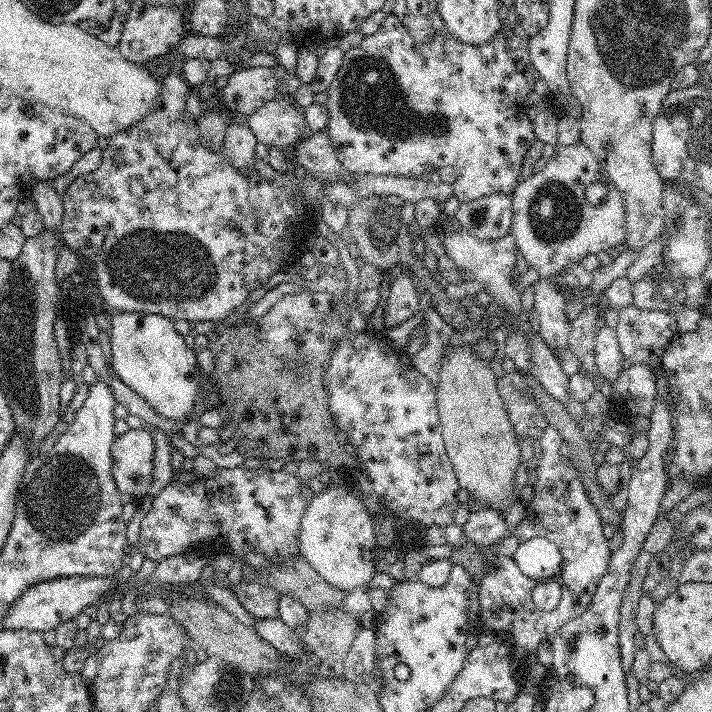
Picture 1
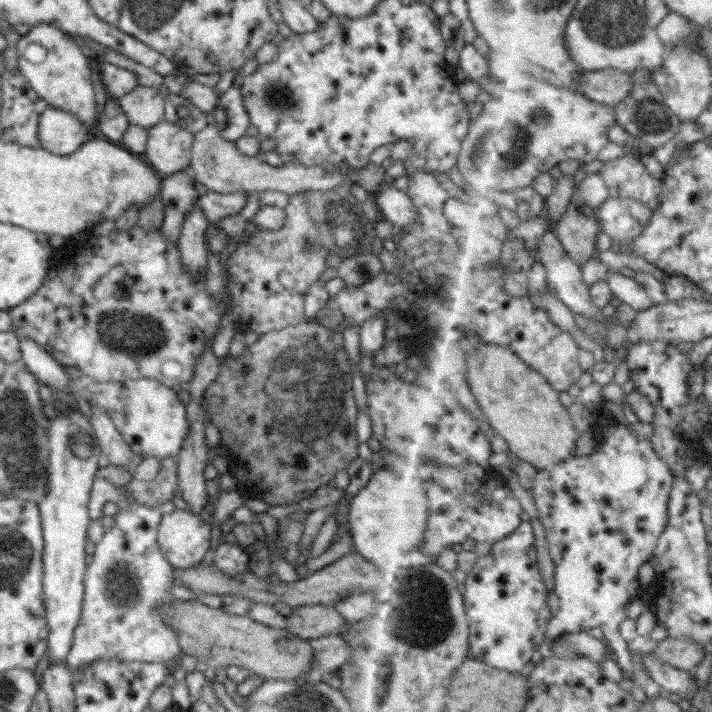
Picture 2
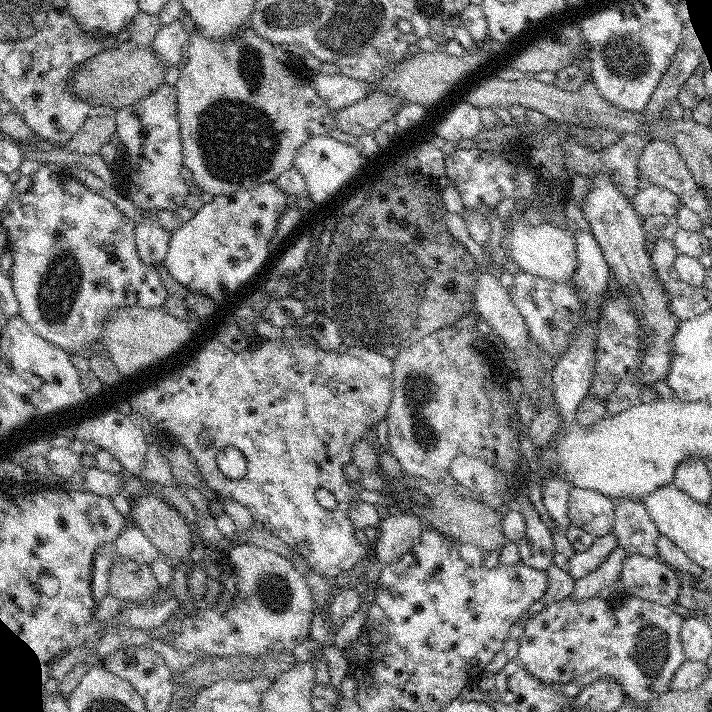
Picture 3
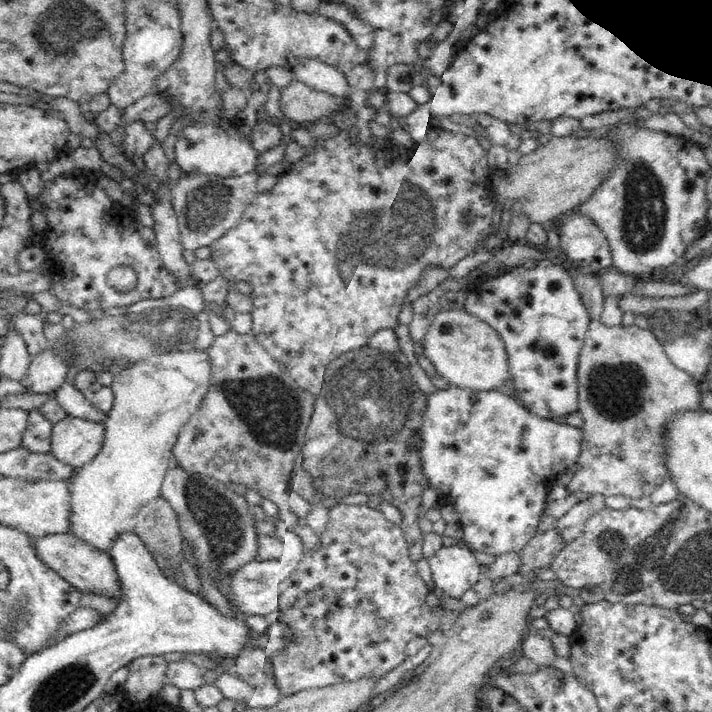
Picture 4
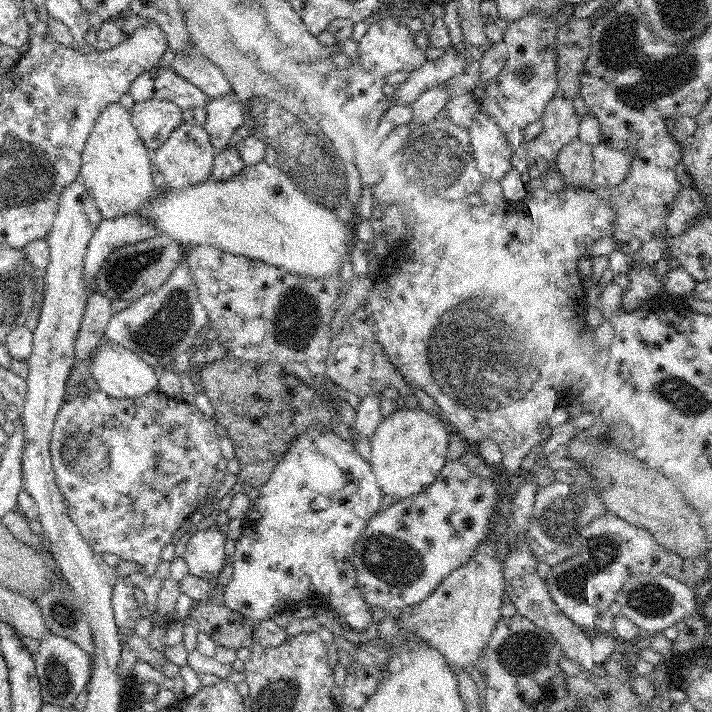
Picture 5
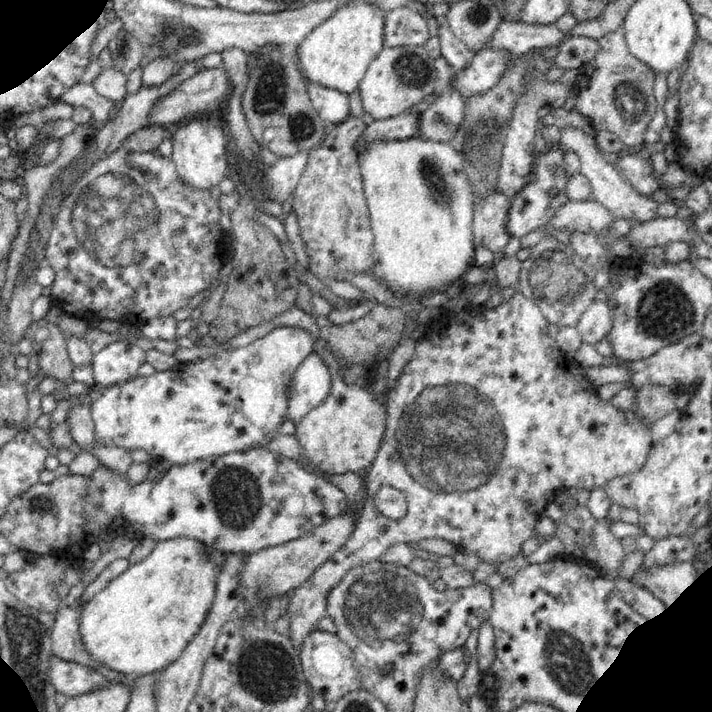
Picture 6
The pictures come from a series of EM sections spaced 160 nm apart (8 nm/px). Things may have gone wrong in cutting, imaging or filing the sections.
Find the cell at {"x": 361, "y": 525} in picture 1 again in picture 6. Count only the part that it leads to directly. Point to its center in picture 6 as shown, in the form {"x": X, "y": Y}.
{"x": 343, "y": 434}

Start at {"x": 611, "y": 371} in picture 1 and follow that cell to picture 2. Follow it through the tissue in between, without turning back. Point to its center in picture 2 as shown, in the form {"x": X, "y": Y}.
{"x": 629, "y": 291}

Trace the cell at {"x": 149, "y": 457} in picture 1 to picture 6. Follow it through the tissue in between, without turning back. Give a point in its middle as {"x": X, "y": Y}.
{"x": 117, "y": 363}

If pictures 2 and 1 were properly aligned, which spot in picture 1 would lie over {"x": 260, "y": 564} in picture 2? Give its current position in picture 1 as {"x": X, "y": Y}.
{"x": 205, "y": 516}

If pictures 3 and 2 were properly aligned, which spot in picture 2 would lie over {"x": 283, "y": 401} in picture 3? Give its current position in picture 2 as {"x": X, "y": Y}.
{"x": 427, "y": 315}

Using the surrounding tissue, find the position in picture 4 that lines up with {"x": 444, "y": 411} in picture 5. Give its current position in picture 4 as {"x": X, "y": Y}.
{"x": 429, "y": 285}

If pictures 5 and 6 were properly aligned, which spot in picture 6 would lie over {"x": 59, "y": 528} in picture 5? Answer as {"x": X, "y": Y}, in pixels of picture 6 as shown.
{"x": 38, "y": 229}

